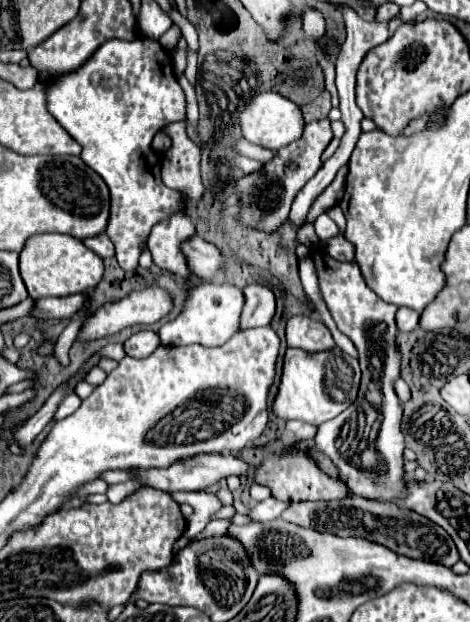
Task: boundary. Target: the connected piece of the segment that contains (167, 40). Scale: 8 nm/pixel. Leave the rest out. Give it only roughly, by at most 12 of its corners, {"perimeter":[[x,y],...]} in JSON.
{"perimeter":[[173,25],[161,36],[164,48],[173,48],[179,39],[180,29]]}

